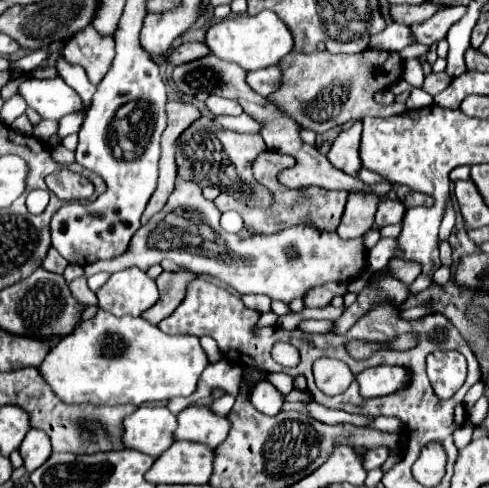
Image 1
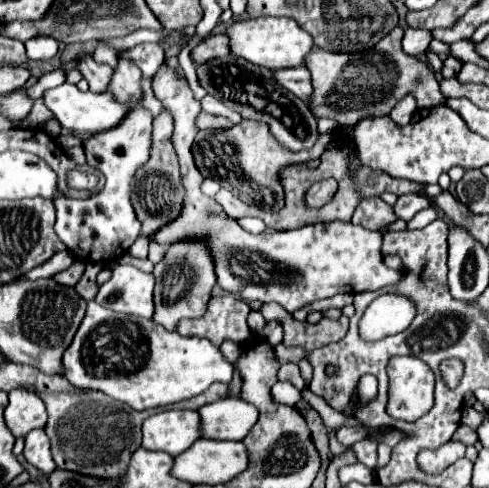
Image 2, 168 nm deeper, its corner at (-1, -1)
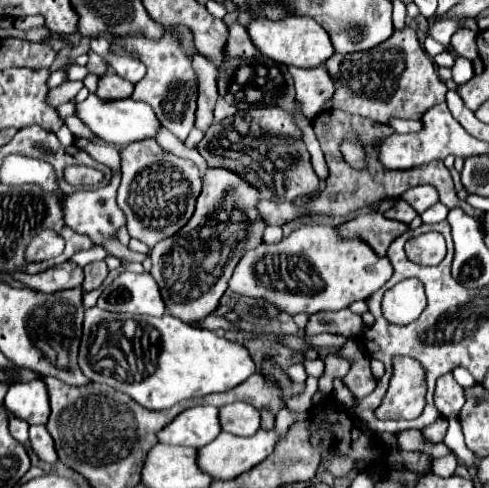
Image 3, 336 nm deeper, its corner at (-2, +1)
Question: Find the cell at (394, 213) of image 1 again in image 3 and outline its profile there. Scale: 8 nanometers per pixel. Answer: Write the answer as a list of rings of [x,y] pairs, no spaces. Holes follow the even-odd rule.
[[[418,185],[414,189],[408,189],[402,199],[406,199],[414,209],[418,209],[418,213],[424,213],[428,207],[432,207],[434,203],[438,203],[438,191],[430,185]]]

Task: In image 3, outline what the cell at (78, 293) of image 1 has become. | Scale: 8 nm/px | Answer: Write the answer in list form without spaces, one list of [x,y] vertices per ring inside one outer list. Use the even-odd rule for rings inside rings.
[[[94,261],[94,263],[84,267],[84,275],[86,275],[86,279],[82,283],[82,289],[92,291],[92,289],[98,289],[102,285],[102,281],[106,279],[108,267],[106,267],[104,261]]]

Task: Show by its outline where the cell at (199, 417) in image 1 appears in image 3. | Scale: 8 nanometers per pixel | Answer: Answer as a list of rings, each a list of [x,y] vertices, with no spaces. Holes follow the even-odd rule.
[[[232,403],[220,409],[220,421],[224,431],[250,437],[260,429],[260,411],[246,403]]]

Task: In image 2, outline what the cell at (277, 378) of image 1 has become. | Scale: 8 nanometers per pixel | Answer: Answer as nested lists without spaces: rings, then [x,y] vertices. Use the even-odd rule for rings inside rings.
[[[291,363],[283,365],[283,367],[279,369],[277,377],[279,377],[279,381],[289,381],[289,383],[293,383],[297,389],[303,389],[303,385],[305,385],[303,379],[301,379],[301,375],[299,375],[299,367],[297,367],[297,365],[291,365]]]

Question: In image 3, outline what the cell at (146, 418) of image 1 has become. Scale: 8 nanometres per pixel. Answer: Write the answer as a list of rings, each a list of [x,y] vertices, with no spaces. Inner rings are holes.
[[[192,407],[180,413],[166,429],[158,433],[158,439],[168,445],[204,447],[214,441],[222,431],[216,407]]]

